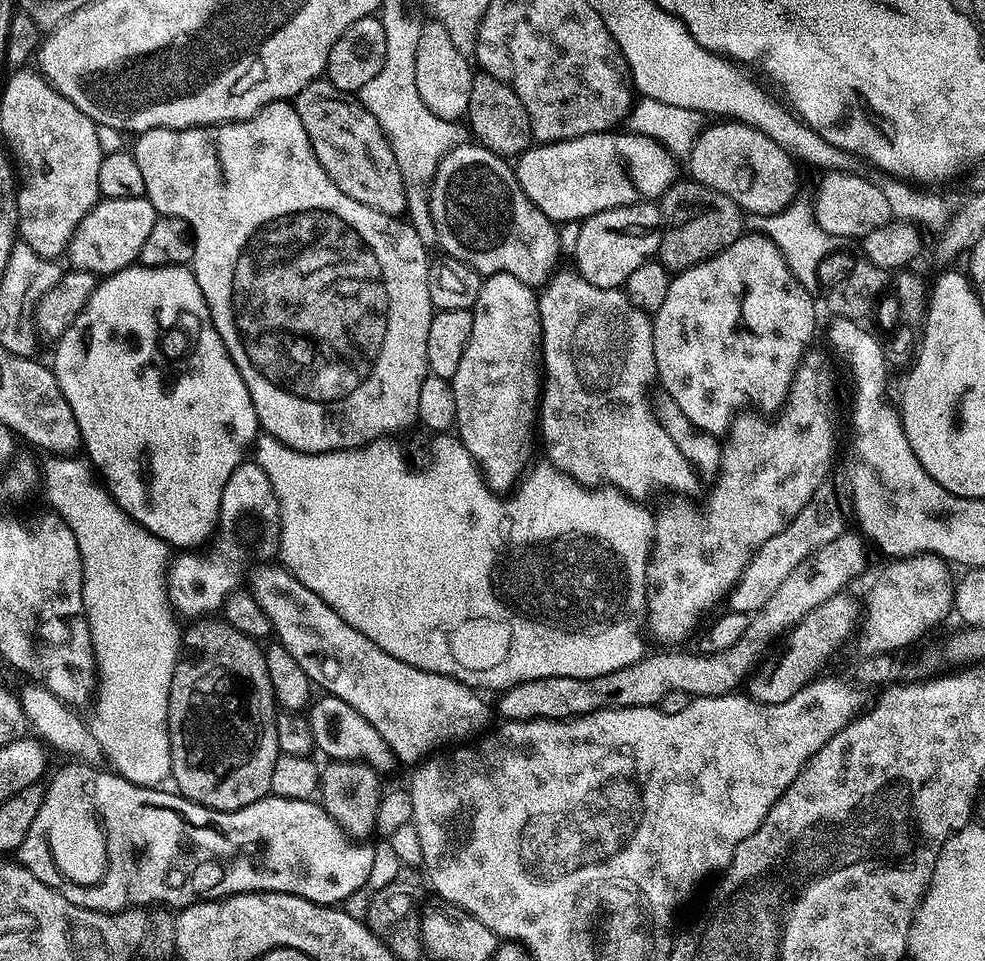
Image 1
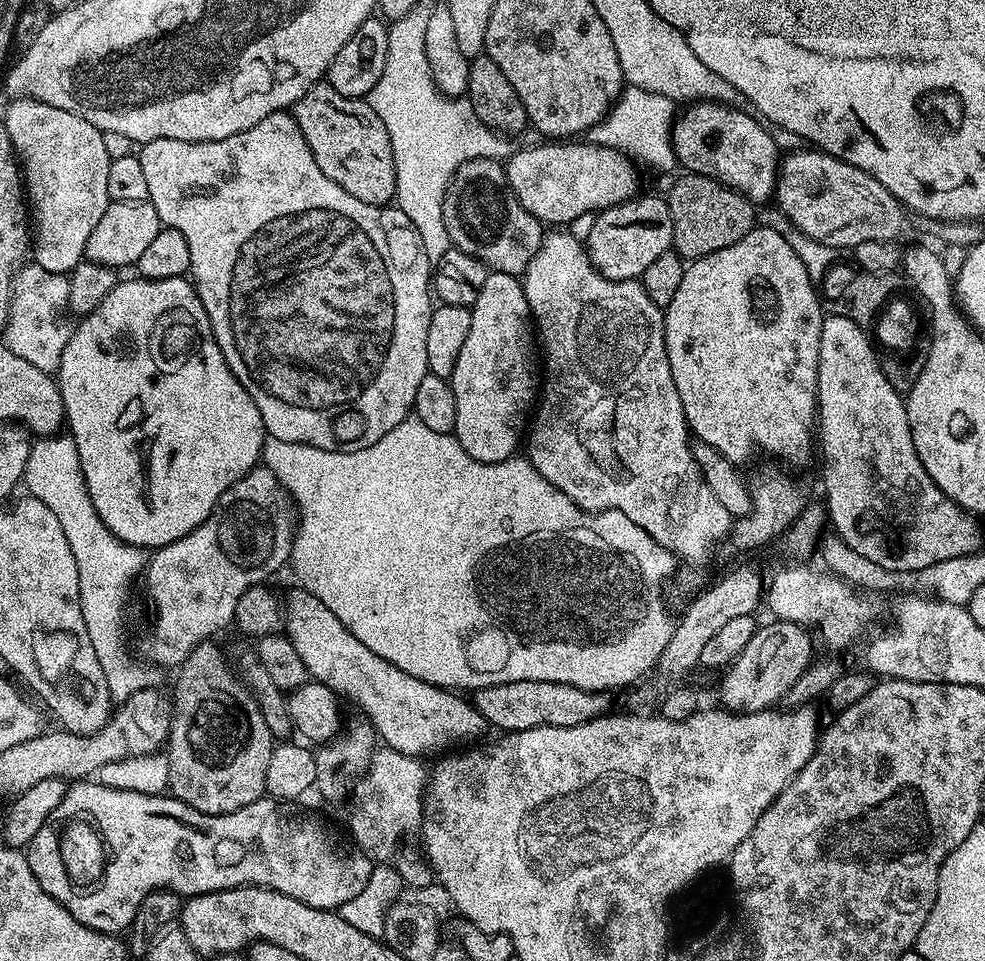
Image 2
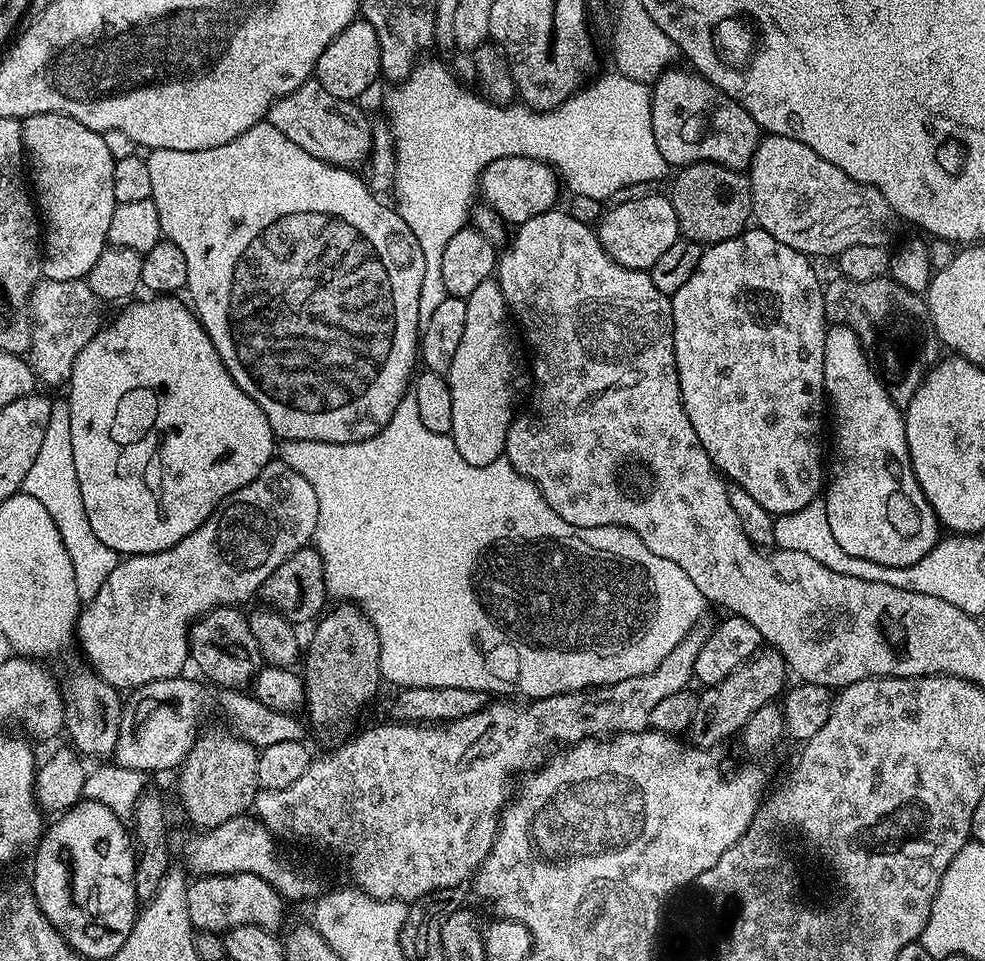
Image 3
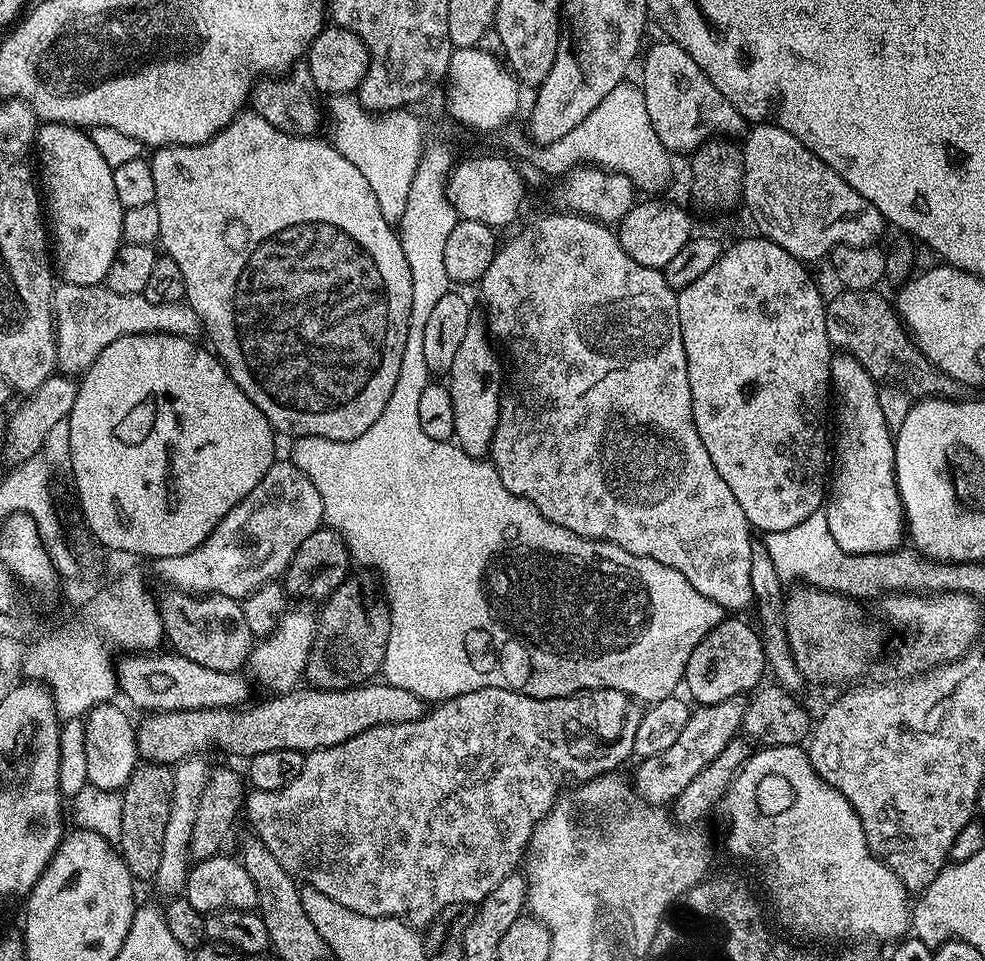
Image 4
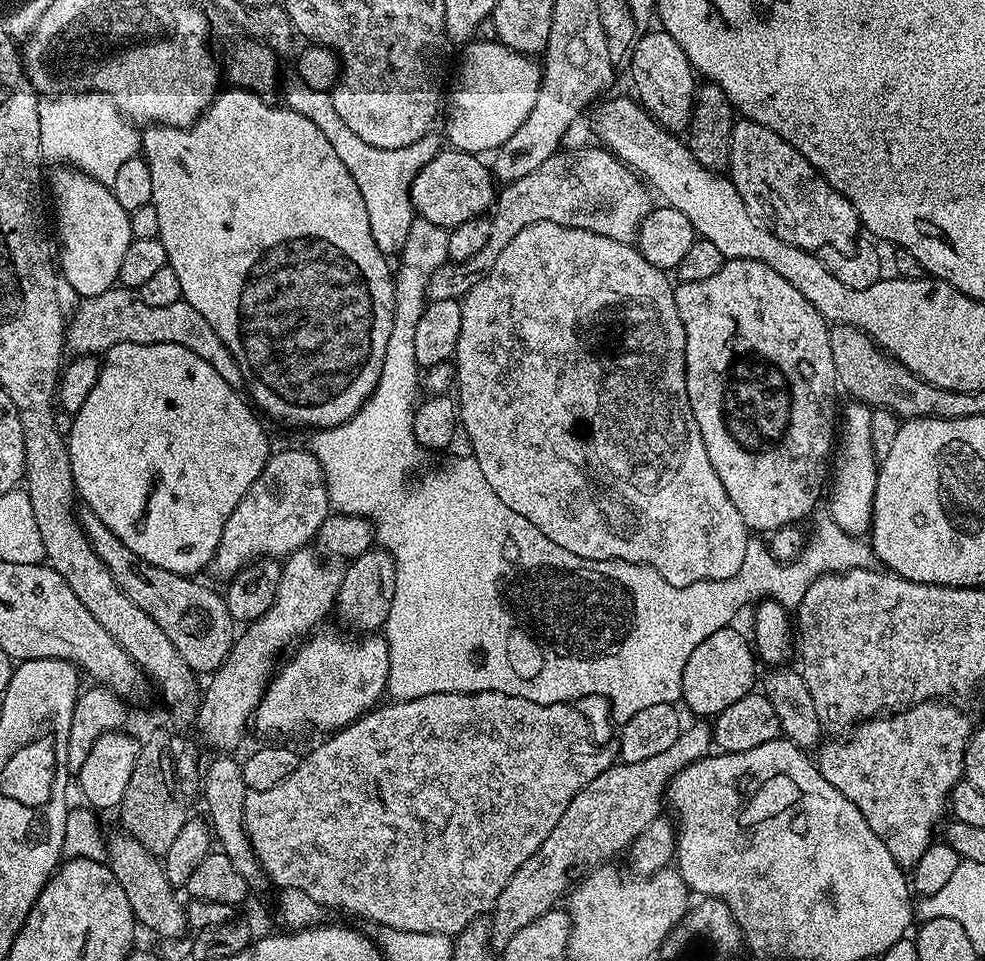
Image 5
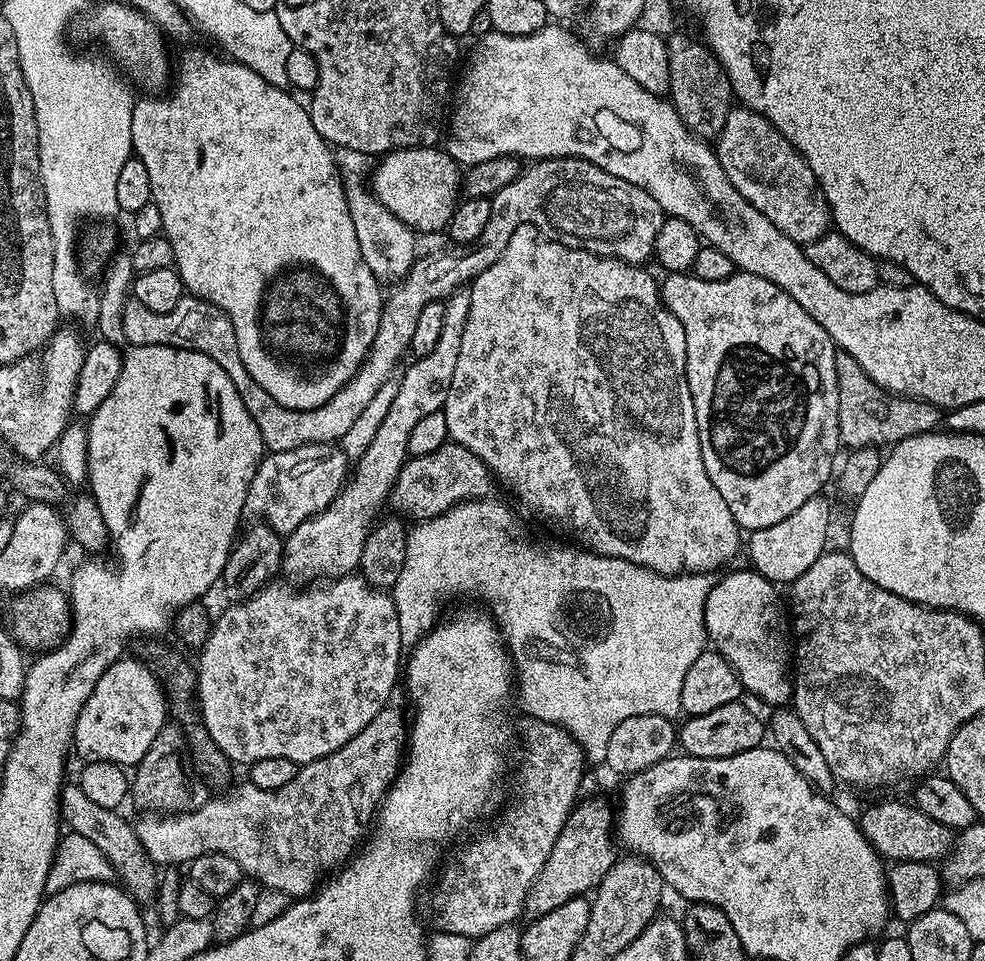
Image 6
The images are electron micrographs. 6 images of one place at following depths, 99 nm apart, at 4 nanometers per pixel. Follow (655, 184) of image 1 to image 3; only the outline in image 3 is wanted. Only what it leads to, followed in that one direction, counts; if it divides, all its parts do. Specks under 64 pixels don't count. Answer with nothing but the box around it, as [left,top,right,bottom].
[478,156,562,226]

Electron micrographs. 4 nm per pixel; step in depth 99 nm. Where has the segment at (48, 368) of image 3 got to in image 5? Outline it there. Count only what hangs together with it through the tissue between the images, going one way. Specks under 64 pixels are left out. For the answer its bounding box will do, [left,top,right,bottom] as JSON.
[66,286,244,388]

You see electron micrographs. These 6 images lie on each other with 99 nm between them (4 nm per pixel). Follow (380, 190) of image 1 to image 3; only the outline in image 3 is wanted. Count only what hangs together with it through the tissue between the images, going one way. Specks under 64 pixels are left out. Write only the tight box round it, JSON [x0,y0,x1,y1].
[266,78,374,170]

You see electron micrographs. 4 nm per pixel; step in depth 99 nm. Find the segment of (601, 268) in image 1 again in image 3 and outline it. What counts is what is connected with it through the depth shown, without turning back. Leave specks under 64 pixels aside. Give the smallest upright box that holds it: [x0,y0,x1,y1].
[598,195,681,270]

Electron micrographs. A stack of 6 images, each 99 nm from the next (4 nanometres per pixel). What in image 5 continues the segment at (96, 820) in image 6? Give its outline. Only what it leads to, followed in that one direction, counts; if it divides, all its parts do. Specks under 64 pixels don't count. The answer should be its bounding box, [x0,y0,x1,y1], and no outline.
[106,830,189,941]

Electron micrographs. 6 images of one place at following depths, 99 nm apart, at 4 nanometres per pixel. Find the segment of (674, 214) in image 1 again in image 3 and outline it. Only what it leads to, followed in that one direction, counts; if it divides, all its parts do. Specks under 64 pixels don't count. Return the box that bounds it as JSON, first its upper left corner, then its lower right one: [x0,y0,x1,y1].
[670,160,753,246]

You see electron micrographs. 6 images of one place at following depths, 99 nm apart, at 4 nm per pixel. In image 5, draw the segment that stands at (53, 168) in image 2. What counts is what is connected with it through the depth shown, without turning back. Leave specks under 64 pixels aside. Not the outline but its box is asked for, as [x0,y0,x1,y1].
[50,170,134,298]

